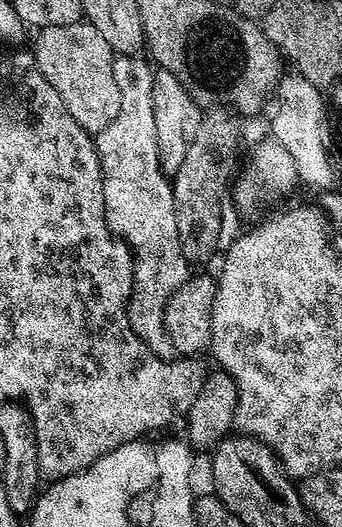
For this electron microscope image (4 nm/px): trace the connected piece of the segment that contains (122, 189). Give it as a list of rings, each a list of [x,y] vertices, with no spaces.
[[[125,66],[122,70],[120,67],[116,75],[117,87],[121,89],[119,116],[115,116],[115,120],[111,120],[111,124],[95,138],[97,156],[101,159],[105,220],[109,231],[133,251],[129,327],[157,358],[169,360],[175,351],[165,334],[165,305],[191,276],[191,263],[180,250],[172,185],[161,169],[153,112],[154,71],[145,66]]]

